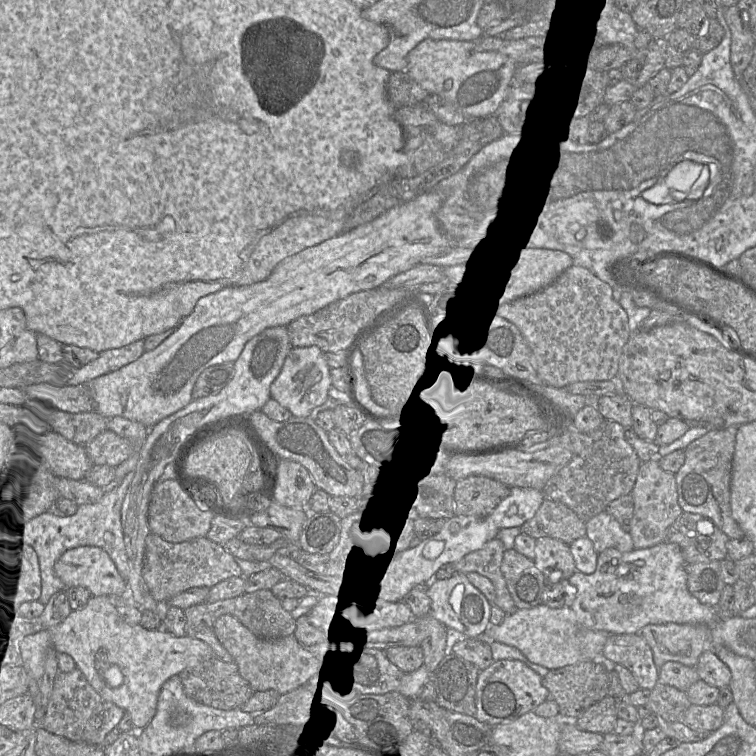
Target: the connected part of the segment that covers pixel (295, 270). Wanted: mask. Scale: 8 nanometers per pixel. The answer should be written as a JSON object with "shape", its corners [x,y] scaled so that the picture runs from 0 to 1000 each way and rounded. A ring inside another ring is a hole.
{"shape":[[[571,250],[567,254],[563,254],[541,267],[517,275],[516,278],[503,284],[500,288],[495,290],[491,294],[479,296],[464,304],[459,304],[440,315],[430,317],[413,327],[405,328],[401,332],[378,341],[372,348],[369,348],[362,354],[360,361],[348,372],[325,378],[298,380],[284,388],[266,393],[261,398],[253,415],[243,421],[238,426],[235,433],[233,433],[233,435],[229,438],[229,440],[222,447],[220,447],[210,458],[208,458],[205,462],[200,464],[190,466],[189,470],[184,472],[180,478],[159,487],[157,489],[130,499],[126,503],[123,503],[119,508],[112,511],[118,522],[122,525],[124,530],[126,545],[142,553],[143,556],[149,552],[159,550],[171,556],[188,560],[198,567],[209,558],[212,558],[214,554],[228,549],[229,546],[247,537],[255,529],[254,516],[261,500],[269,489],[287,481],[294,481],[299,479],[310,480],[320,467],[325,454],[335,446],[348,439],[351,435],[366,431],[380,431],[381,429],[384,429],[385,426],[388,426],[398,418],[417,414],[418,411],[427,409],[435,402],[455,396],[468,388],[500,381],[505,378],[508,374],[511,374],[520,365],[536,360],[556,348],[560,348],[560,345],[563,345],[565,341],[571,341],[590,333],[593,329],[597,328],[597,325],[601,325],[606,321],[601,320],[587,308],[579,294],[578,282],[585,269],[585,258],[577,250]]]}

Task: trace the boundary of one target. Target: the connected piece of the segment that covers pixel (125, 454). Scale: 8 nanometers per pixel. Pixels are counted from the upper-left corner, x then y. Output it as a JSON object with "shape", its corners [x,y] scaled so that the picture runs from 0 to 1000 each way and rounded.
{"shape":[[[139,569],[111,589],[123,616],[155,618],[177,598],[175,586],[146,569]]]}

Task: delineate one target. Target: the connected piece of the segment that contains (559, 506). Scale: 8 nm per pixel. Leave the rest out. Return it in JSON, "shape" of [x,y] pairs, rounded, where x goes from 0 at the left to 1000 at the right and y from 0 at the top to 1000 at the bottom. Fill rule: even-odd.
{"shape":[[[722,659],[708,681],[688,701],[706,713],[730,710],[751,721],[775,708],[774,690],[757,673],[742,664]]]}

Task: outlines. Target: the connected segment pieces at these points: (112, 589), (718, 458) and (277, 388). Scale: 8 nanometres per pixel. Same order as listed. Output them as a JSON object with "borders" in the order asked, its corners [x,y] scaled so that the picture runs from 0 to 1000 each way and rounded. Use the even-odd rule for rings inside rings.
{"borders":[[[[102,722],[87,728],[71,746],[77,765],[89,775],[114,778],[123,788],[168,787],[168,769],[157,758],[146,734],[134,724]]],[[[976,563],[940,567],[915,583],[906,594],[906,610],[893,627],[897,665],[902,677],[926,680],[940,687],[964,712],[980,712],[984,702],[968,684],[966,638]]],[[[419,458],[388,459],[369,496],[358,508],[357,521],[358,526],[384,542],[388,550],[409,552],[417,540],[434,529],[438,512],[438,487],[431,467]]]]}

